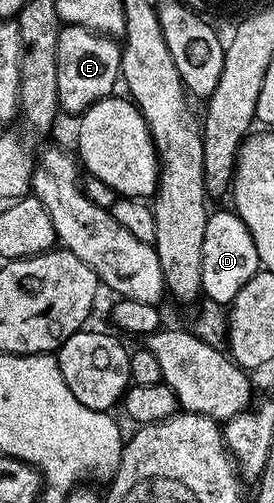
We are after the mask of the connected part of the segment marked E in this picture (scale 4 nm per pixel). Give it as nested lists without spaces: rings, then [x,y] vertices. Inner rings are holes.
[[[65,24],[59,30],[59,50],[55,58],[59,66],[59,102],[62,113],[86,112],[95,102],[105,96],[114,95],[116,84],[119,84],[121,70],[122,45],[114,37],[102,36],[78,24]]]

